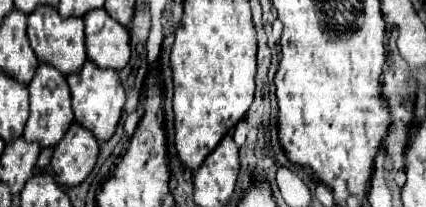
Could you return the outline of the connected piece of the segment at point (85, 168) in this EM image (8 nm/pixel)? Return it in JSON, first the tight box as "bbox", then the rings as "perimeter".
{"bbox":[51,124,99,188],"perimeter":[[[71,124],[65,138],[55,146],[51,158],[51,170],[57,184],[63,188],[81,184],[93,170],[97,154],[99,142],[95,136],[79,124]]]}

